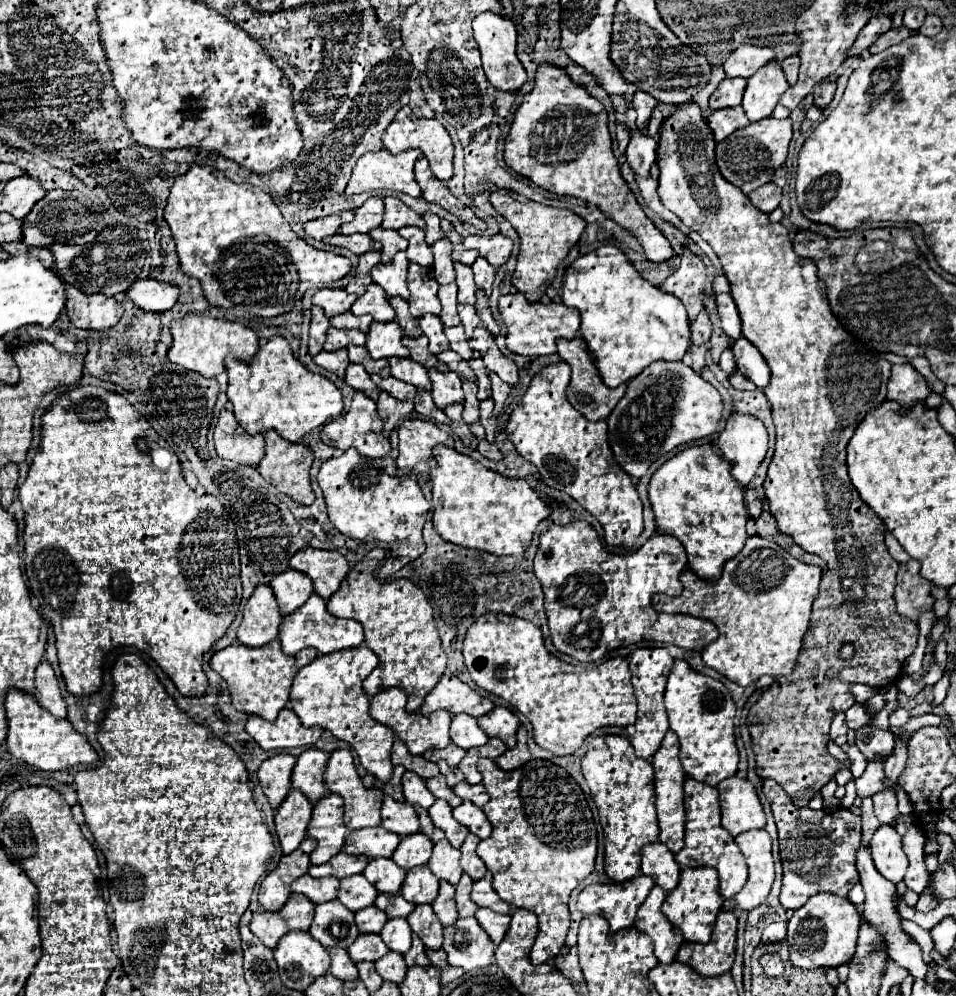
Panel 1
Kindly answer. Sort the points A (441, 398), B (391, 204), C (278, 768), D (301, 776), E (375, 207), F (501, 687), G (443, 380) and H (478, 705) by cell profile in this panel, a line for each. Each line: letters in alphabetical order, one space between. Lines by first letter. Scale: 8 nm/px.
A G
B
C
D
E
F
H

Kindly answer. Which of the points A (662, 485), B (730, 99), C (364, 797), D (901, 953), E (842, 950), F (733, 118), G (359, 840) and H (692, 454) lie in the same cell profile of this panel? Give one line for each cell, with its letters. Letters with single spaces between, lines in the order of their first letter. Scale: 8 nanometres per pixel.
A H
B
C
D
E
F
G

